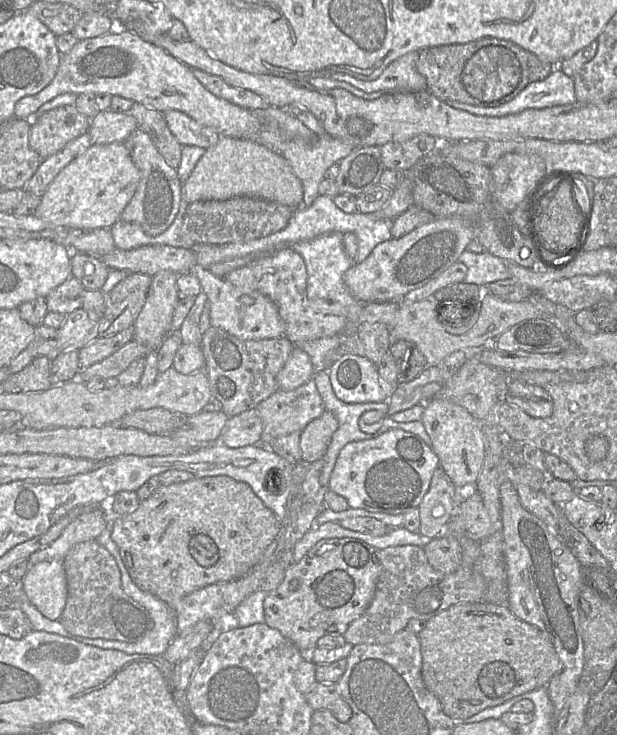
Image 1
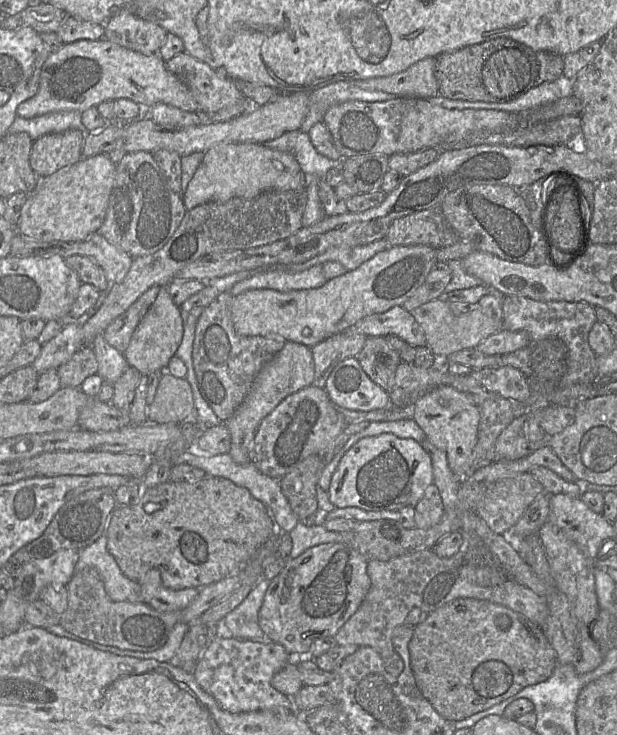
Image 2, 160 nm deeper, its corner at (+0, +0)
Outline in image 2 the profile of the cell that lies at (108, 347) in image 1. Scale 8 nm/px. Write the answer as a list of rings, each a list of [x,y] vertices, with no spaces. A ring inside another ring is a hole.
[[[83,345],[64,364],[57,368],[62,387],[80,388],[83,381],[97,373],[98,362],[91,345]]]

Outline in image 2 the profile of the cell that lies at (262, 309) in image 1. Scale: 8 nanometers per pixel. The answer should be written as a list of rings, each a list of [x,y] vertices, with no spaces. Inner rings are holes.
[[[427,245],[389,246],[362,263],[358,268],[327,280],[319,287],[291,292],[270,289],[245,291],[233,299],[232,322],[241,336],[281,337],[285,341],[301,343],[311,348],[329,337],[341,333],[365,316],[383,313],[402,304],[424,283],[437,262],[437,249]]]

